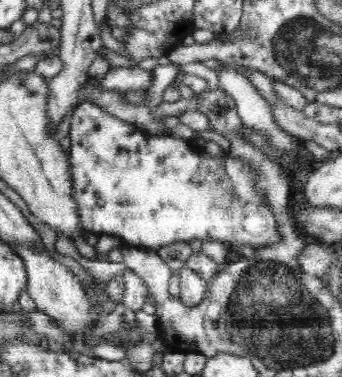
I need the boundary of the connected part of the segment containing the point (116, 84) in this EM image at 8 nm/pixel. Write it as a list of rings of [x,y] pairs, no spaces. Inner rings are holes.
[[[119,62],[98,83],[101,90],[116,90],[123,94],[129,91],[145,93],[152,85],[152,72],[139,69],[137,65]]]

